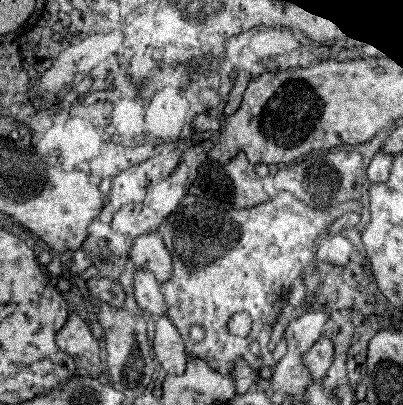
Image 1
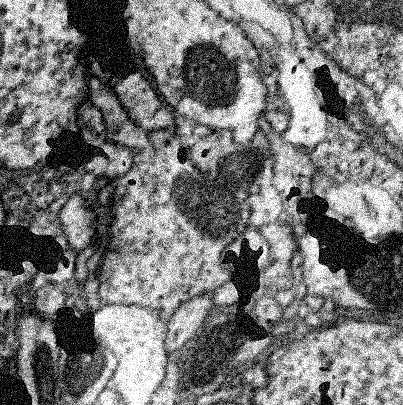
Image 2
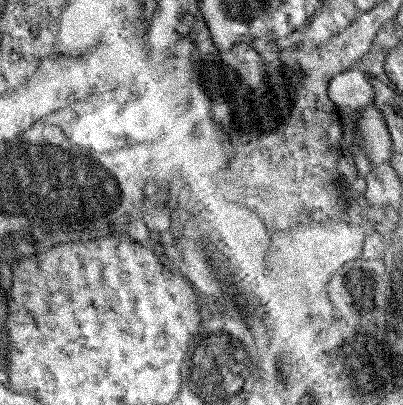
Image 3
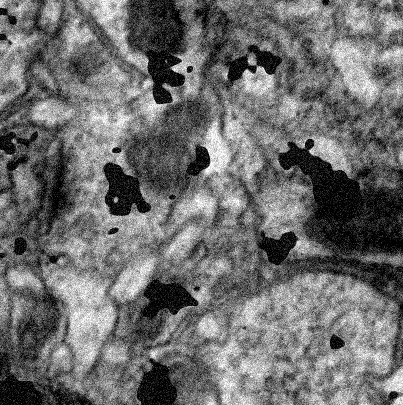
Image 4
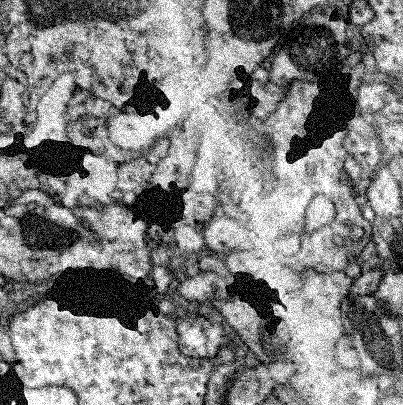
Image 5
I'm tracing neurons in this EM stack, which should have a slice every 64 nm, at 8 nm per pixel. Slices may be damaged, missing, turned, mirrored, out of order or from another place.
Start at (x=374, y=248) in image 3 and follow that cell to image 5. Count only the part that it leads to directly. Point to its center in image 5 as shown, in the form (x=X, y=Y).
(x=366, y=285)

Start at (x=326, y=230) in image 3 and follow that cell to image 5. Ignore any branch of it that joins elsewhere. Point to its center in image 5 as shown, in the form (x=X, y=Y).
(x=316, y=310)

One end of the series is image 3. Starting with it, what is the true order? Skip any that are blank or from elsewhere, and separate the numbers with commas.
3, 2, 4, 1, 5

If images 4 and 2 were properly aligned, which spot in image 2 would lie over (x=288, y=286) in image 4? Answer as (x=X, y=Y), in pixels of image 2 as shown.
(x=336, y=337)

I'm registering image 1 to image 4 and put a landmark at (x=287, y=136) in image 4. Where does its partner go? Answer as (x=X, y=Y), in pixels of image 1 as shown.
(x=115, y=138)

